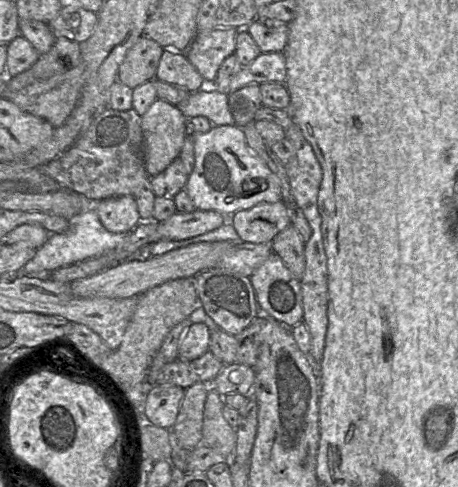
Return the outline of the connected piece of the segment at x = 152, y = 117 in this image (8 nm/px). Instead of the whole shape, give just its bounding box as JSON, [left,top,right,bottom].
[141,99,188,177]

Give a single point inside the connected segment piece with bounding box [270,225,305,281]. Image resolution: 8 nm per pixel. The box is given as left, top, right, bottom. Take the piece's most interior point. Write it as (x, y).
(288, 245)

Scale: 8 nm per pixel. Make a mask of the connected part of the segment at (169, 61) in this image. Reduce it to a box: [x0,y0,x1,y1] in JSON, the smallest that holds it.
[155,49,204,92]

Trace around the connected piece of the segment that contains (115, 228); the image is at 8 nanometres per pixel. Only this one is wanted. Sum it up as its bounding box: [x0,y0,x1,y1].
[94,195,141,233]

